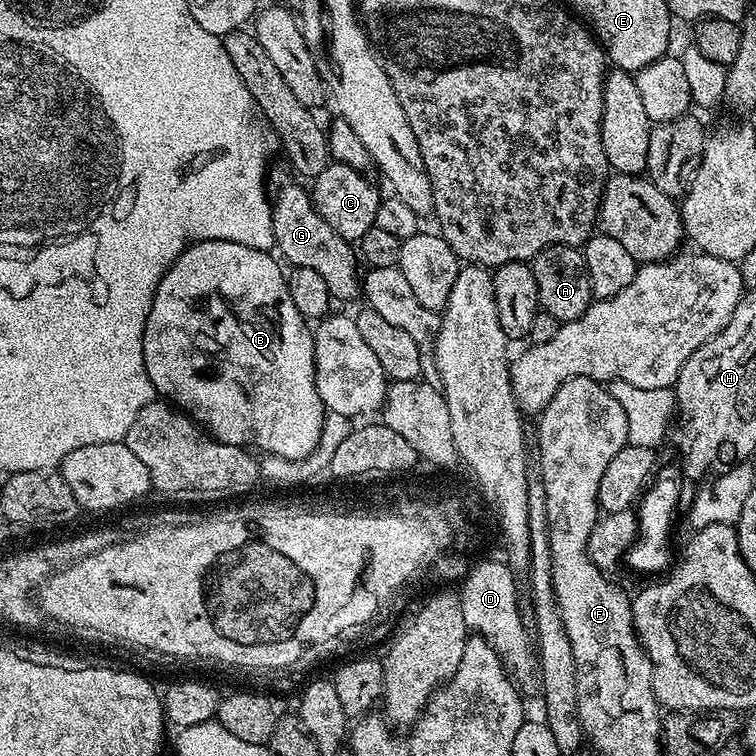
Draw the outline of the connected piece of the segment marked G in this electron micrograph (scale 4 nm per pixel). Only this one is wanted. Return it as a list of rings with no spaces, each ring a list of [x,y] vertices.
[[[284,184],[280,188],[280,193],[274,196],[272,200],[272,229],[276,239],[274,248],[285,261],[289,260],[289,265],[306,270],[315,270],[315,272],[326,281],[326,290],[330,290],[333,301],[352,300],[355,296],[359,297],[362,292],[362,276],[358,271],[356,273],[356,264],[358,265],[358,256],[355,251],[350,249],[349,241],[344,240],[326,222],[312,206],[311,195],[304,192],[296,184]]]

